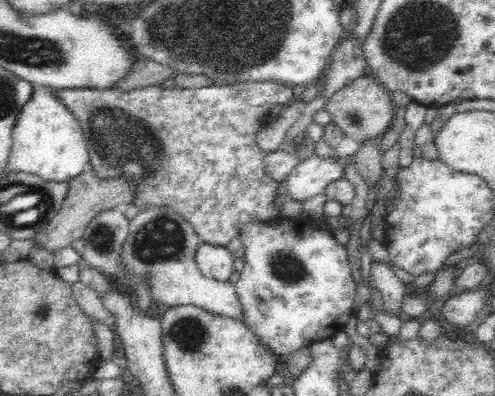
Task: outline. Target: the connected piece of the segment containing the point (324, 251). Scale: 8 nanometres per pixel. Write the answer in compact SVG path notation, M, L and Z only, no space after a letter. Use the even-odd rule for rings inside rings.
M303 215L301 218L289 218L289 220L277 220L277 222L248 221L241 227L240 238L245 247L245 266L239 274L239 281L234 286L237 299L244 311L244 316L239 321L255 333L265 347L279 356L288 355L315 341L330 340L345 328L345 324L354 313L357 284L353 282L352 271L349 267L349 260L347 260L347 249L333 238L333 234L327 228L327 222L315 222L315 219L303 218Z

